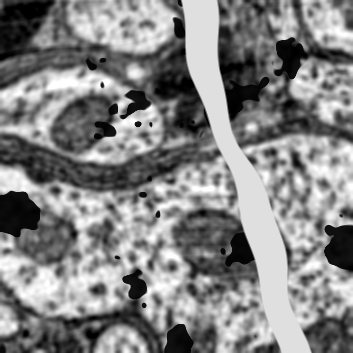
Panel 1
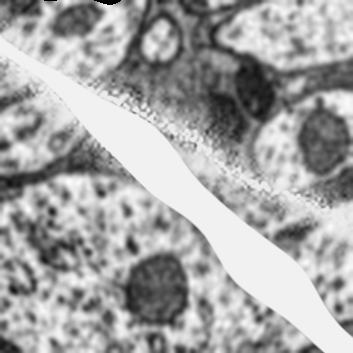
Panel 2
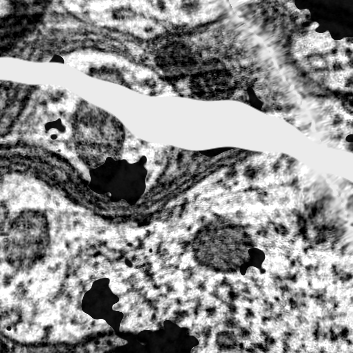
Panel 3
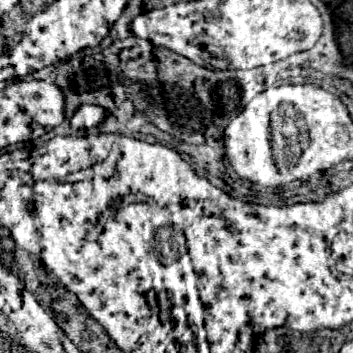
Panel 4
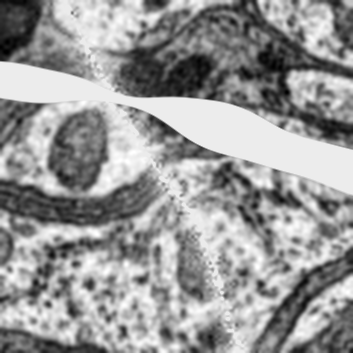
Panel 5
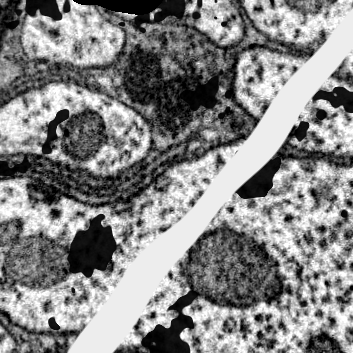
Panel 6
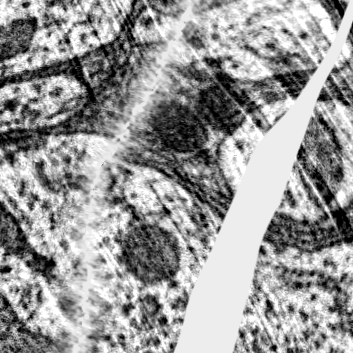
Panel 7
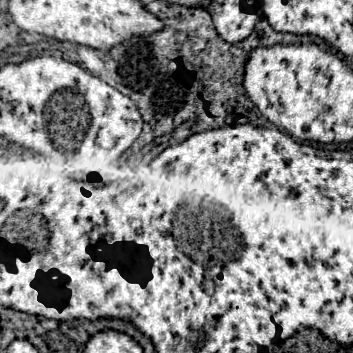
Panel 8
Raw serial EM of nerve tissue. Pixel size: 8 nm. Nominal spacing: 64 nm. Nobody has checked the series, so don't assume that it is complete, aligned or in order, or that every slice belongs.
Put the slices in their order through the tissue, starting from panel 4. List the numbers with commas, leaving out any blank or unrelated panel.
4, 5, 7, 3, 2, 8, 1, 6

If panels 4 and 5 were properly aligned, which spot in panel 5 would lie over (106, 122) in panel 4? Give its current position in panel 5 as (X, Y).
(253, 98)

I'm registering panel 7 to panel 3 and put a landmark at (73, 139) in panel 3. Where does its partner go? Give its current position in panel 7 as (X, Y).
(341, 158)

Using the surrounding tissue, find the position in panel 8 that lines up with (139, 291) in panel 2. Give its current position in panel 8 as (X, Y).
(221, 234)

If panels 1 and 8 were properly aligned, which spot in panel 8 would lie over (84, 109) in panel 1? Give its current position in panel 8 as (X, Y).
(65, 98)

